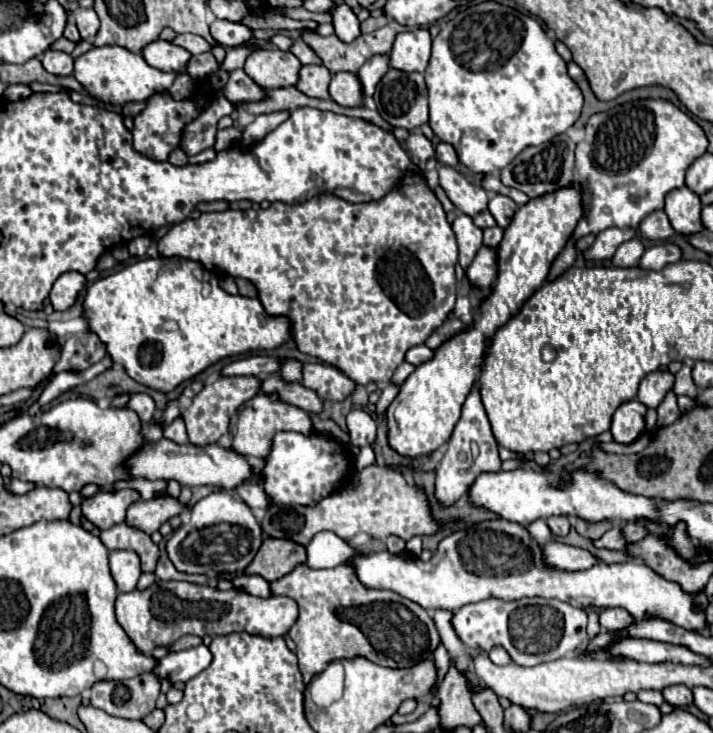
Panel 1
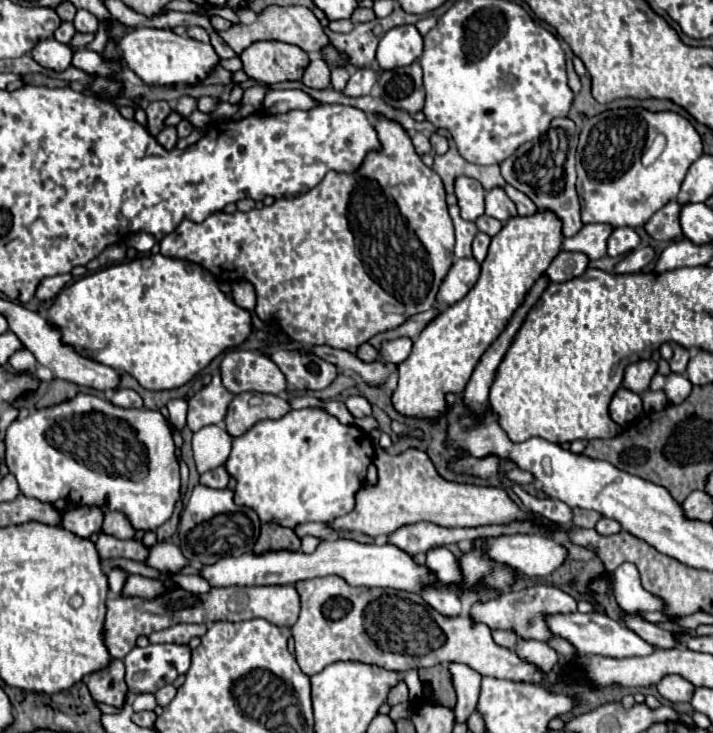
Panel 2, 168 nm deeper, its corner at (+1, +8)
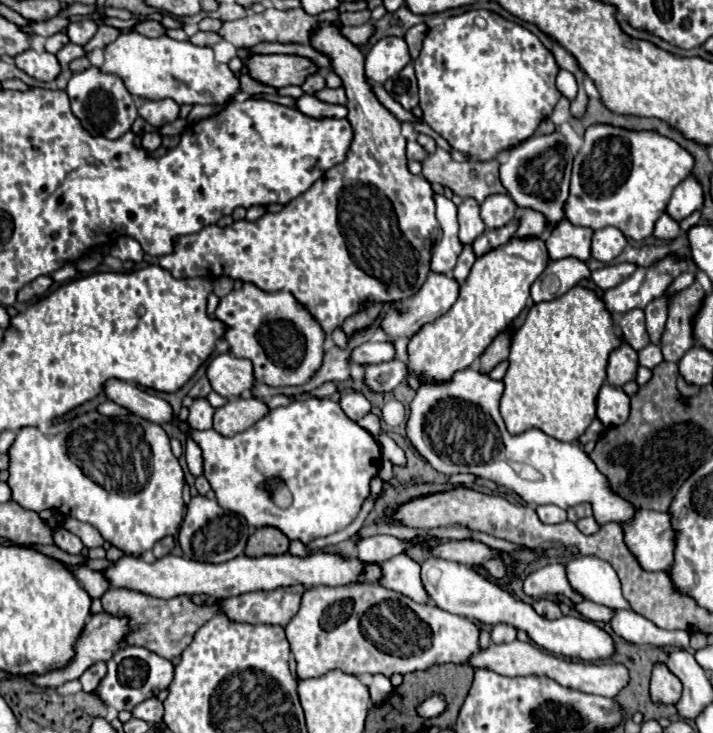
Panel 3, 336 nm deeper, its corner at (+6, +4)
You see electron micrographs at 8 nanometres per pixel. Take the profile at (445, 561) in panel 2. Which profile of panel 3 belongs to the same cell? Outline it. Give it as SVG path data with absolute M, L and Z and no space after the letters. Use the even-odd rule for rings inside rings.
M428 557L422 563L422 585L430 599L434 601L436 607L466 617L470 621L486 623L486 625L496 625L496 623L508 623L516 629L524 629L528 637L540 645L542 649L564 655L564 657L574 657L582 661L596 661L596 659L606 659L614 655L614 641L612 637L596 627L592 621L586 621L582 617L560 617L556 621L548 621L540 617L532 605L514 599L508 591L502 591L498 585L486 581L480 573L476 573L472 567L454 563L454 561L444 561L438 557Z

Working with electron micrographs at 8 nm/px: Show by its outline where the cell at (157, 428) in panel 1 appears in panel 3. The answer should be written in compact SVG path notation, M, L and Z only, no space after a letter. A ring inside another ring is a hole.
M164 537L164 541L158 541L158 543L154 545L152 553L154 553L154 557L164 557L164 555L172 553L174 545L176 545L176 539L174 539L174 537Z

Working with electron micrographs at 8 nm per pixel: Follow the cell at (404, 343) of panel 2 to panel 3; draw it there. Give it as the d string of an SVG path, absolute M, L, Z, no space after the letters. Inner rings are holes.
M380 331L378 337L368 337L364 345L352 349L350 353L350 365L372 365L372 363L384 363L394 357L394 345L386 343L386 336Z

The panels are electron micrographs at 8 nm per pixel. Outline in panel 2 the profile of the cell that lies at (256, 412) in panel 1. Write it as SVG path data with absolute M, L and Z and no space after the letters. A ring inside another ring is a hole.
M239 393L233 397L225 427L231 437L239 437L245 431L249 431L255 423L263 419L281 419L291 411L291 405L287 399L277 395L265 395L265 393Z

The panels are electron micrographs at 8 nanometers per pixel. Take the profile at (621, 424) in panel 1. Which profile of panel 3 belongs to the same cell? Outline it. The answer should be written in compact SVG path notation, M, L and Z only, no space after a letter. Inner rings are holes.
M604 383L596 397L596 417L602 421L602 425L606 429L622 425L628 419L628 413L630 413L628 395L622 389Z

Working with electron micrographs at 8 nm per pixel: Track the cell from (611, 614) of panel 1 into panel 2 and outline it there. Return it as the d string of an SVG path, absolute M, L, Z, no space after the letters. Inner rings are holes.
M623 613L621 617L623 617L623 623L629 629L633 629L639 637L643 637L645 641L649 641L651 645L655 645L659 649L669 649L669 647L677 645L673 641L673 635L669 631L665 631L665 629L657 627L655 623L647 621L643 615L639 615L639 613Z

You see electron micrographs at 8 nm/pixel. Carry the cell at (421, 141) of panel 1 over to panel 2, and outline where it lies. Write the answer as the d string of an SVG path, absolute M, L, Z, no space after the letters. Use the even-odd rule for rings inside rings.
M415 133L413 135L413 145L415 145L415 151L419 155L425 155L425 153L431 151L431 143L429 143L429 139L423 133Z

